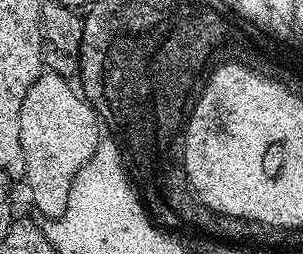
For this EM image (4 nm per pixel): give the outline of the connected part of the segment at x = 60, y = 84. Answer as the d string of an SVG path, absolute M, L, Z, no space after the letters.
M44 72L39 75L39 79L29 87L25 92L25 100L21 104L21 128L19 135L21 136L21 148L25 152L25 183L31 189L31 202L44 214L45 217L51 218L50 220L57 220L65 212L65 208L69 204L69 192L75 183L75 177L82 172L85 164L91 162L91 150L95 144L95 120L93 117L94 112L88 109L87 100L73 87L70 86L71 82L66 77L52 72Z

